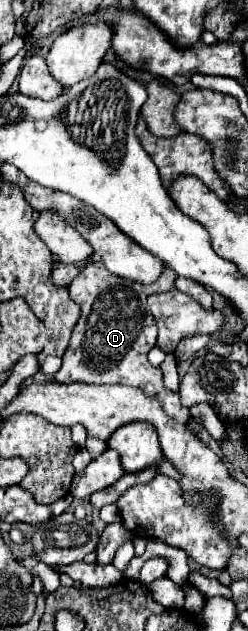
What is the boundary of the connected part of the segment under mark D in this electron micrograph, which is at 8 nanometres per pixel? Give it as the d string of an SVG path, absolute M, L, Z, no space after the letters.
M95 260L91 262L69 286L73 302L81 306L81 318L73 328L69 346L63 354L63 364L59 372L53 374L53 382L85 382L85 384L121 384L141 388L147 396L157 398L163 412L175 418L177 422L189 420L189 410L179 404L175 394L163 388L163 374L159 368L151 366L147 360L149 350L157 340L157 326L147 308L147 296L167 292L175 286L177 274L165 268L161 278L155 284L143 286L139 282L123 280L107 272L105 264Z

